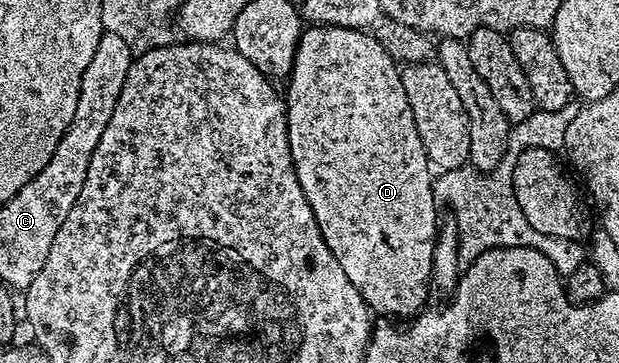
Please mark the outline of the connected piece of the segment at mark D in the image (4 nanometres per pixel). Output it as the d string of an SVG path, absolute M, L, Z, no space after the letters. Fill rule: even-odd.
M312 26L305 30L309 31L302 33L298 47L296 44L287 80L289 144L299 185L315 213L327 249L331 249L345 279L361 294L370 312L408 320L426 306L425 298L431 295L429 274L439 203L433 194L435 179L415 129L401 71L393 71L395 62L372 34L342 27Z

